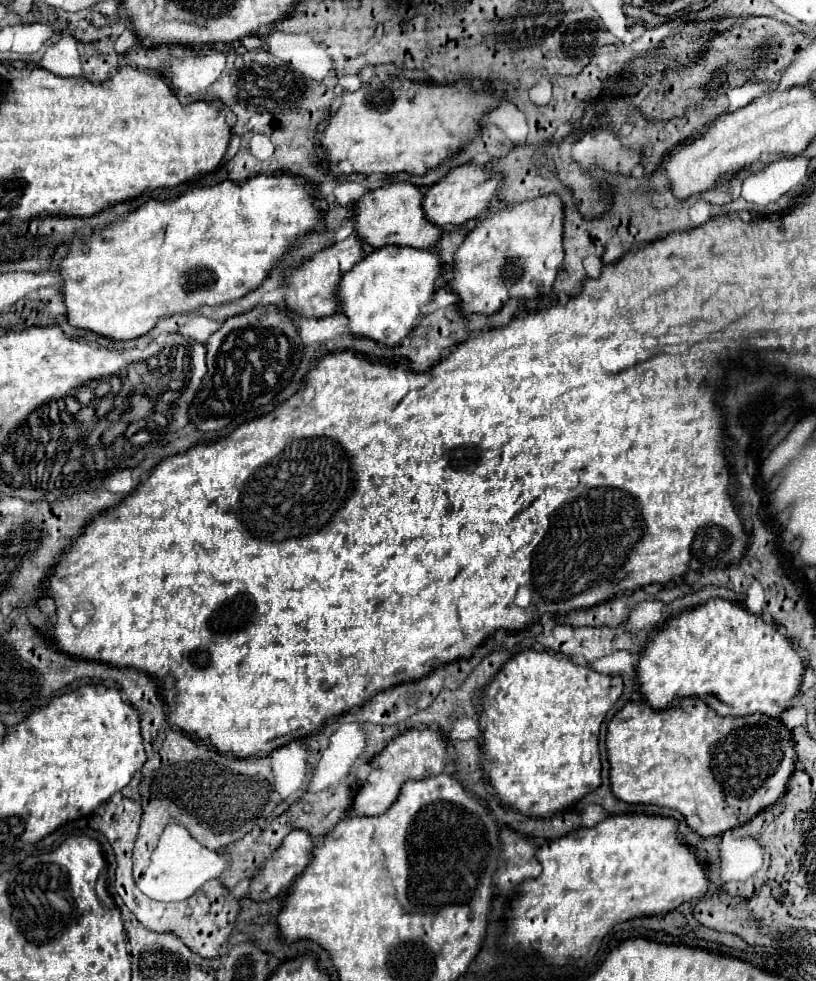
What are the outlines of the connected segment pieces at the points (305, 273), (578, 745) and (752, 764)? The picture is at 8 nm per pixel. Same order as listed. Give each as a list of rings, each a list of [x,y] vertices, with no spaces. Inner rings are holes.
[[[352,233],[346,241],[334,243],[332,247],[306,259],[296,271],[286,275],[286,285],[290,289],[286,293],[286,307],[300,317],[324,317],[336,313],[340,309],[340,301],[336,299],[340,279],[344,277],[344,273],[352,269],[352,265],[356,265],[364,257],[366,257],[366,243],[356,233]]]
[[[526,649],[514,655],[498,677],[488,683],[480,701],[480,715],[484,721],[482,767],[498,797],[522,815],[550,817],[550,813],[566,809],[592,793],[600,785],[602,771],[598,749],[600,725],[612,705],[620,699],[622,691],[622,677],[604,675],[590,667],[576,665],[566,655],[536,649]]]
[[[700,697],[680,699],[668,709],[652,709],[644,701],[626,703],[608,725],[606,749],[610,757],[610,783],[618,799],[678,809],[686,817],[686,823],[702,837],[722,835],[774,805],[786,795],[786,783],[796,763],[792,731],[780,719],[760,713],[722,717],[708,709]]]

